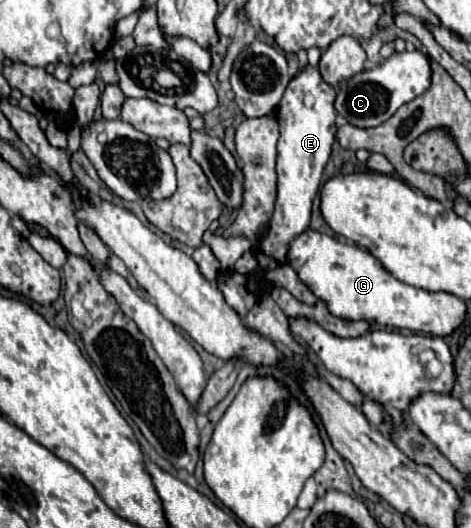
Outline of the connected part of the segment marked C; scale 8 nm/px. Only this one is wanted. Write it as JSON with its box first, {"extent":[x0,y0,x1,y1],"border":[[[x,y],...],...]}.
{"extent":[335,50,431,128],"border":[[[419,50],[395,52],[387,60],[383,60],[383,64],[343,80],[339,84],[335,98],[335,112],[355,128],[375,128],[387,122],[397,112],[397,108],[423,94],[429,88],[429,84],[431,84],[431,66],[427,54]]]}

